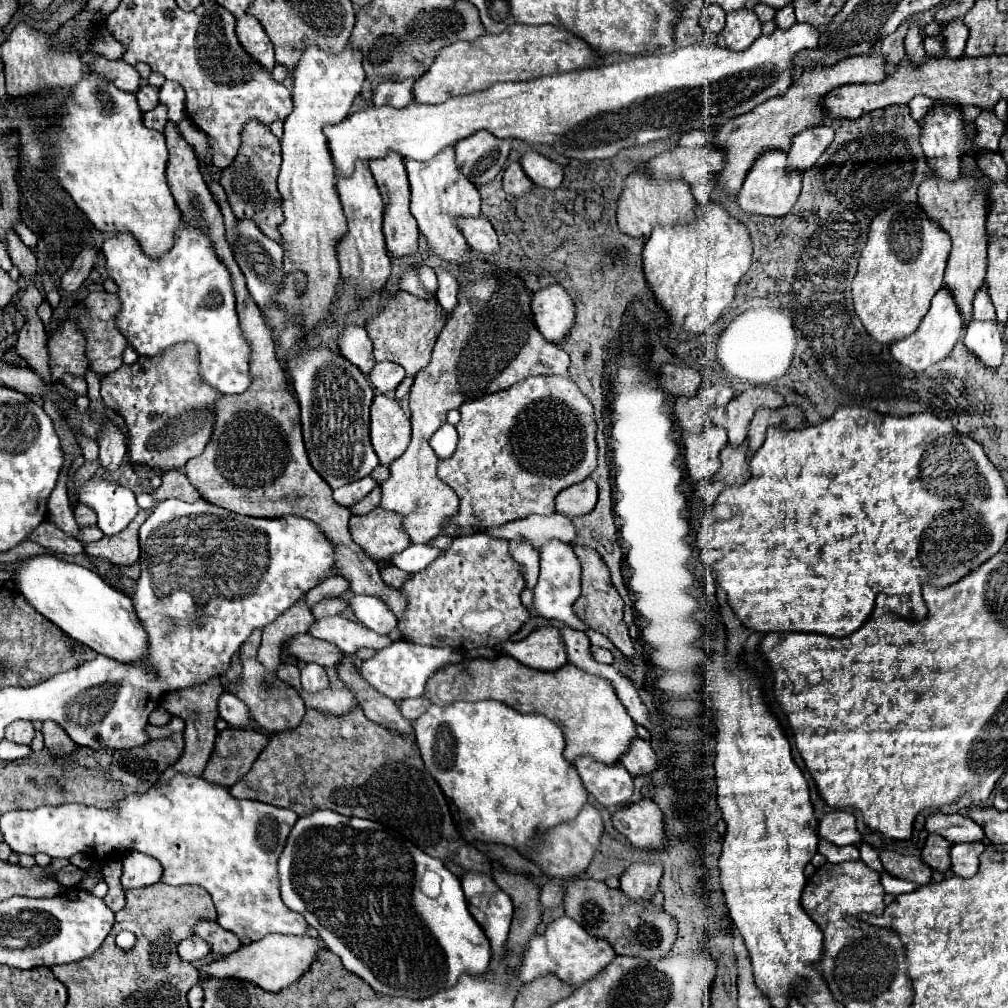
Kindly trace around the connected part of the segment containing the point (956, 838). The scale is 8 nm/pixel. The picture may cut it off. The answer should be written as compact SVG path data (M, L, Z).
M934 813L926 819L924 829L928 833L938 833L942 837L946 837L950 843L960 843L960 841L982 841L984 839L984 831L978 823L974 823L970 817L954 813L954 815L946 815L946 813Z

